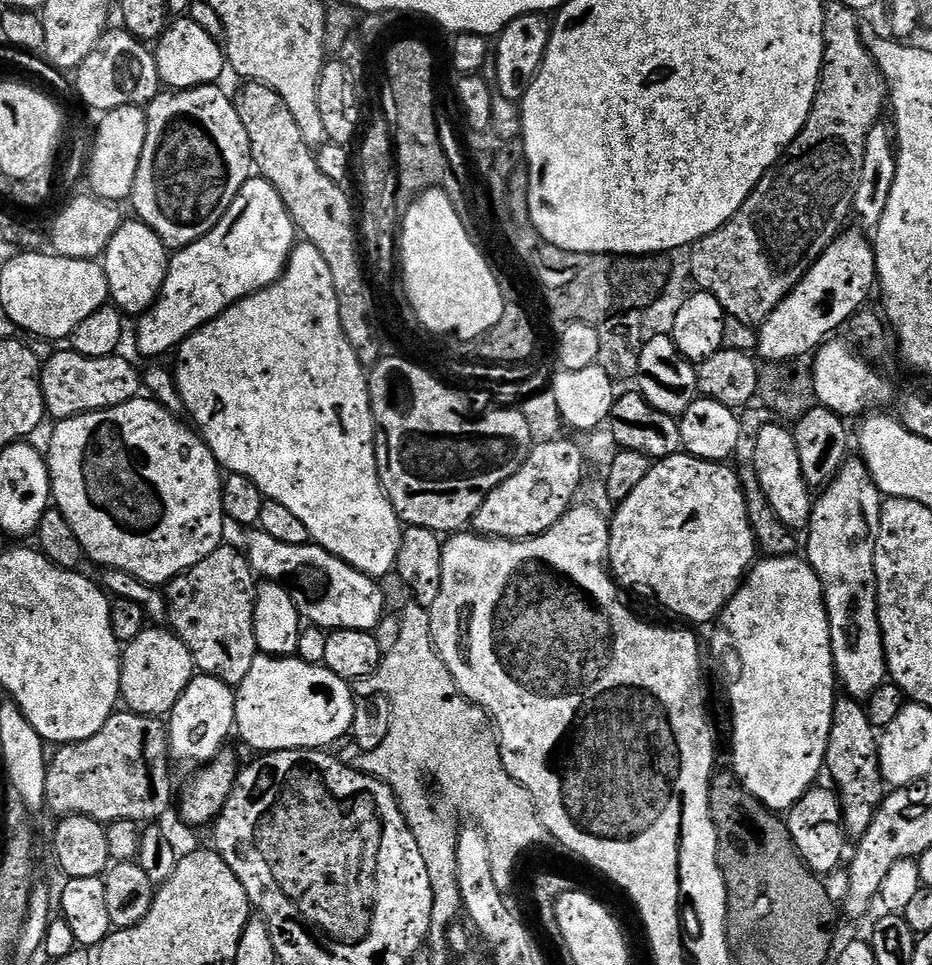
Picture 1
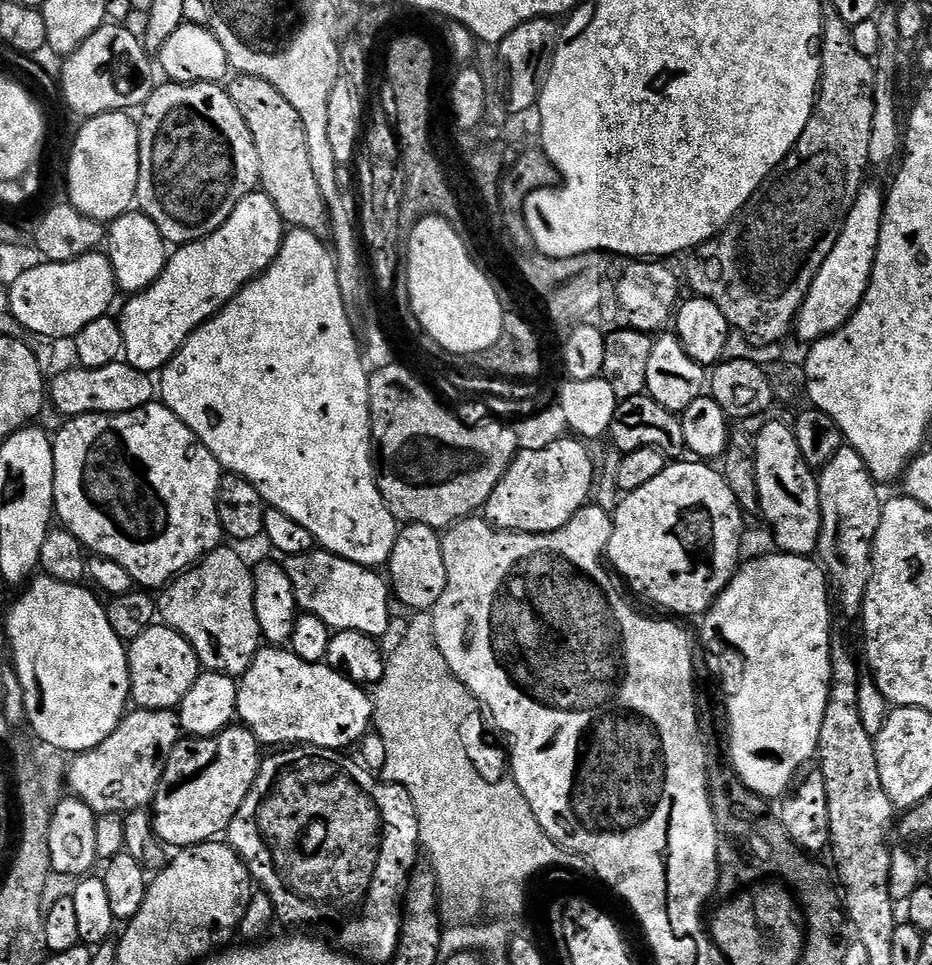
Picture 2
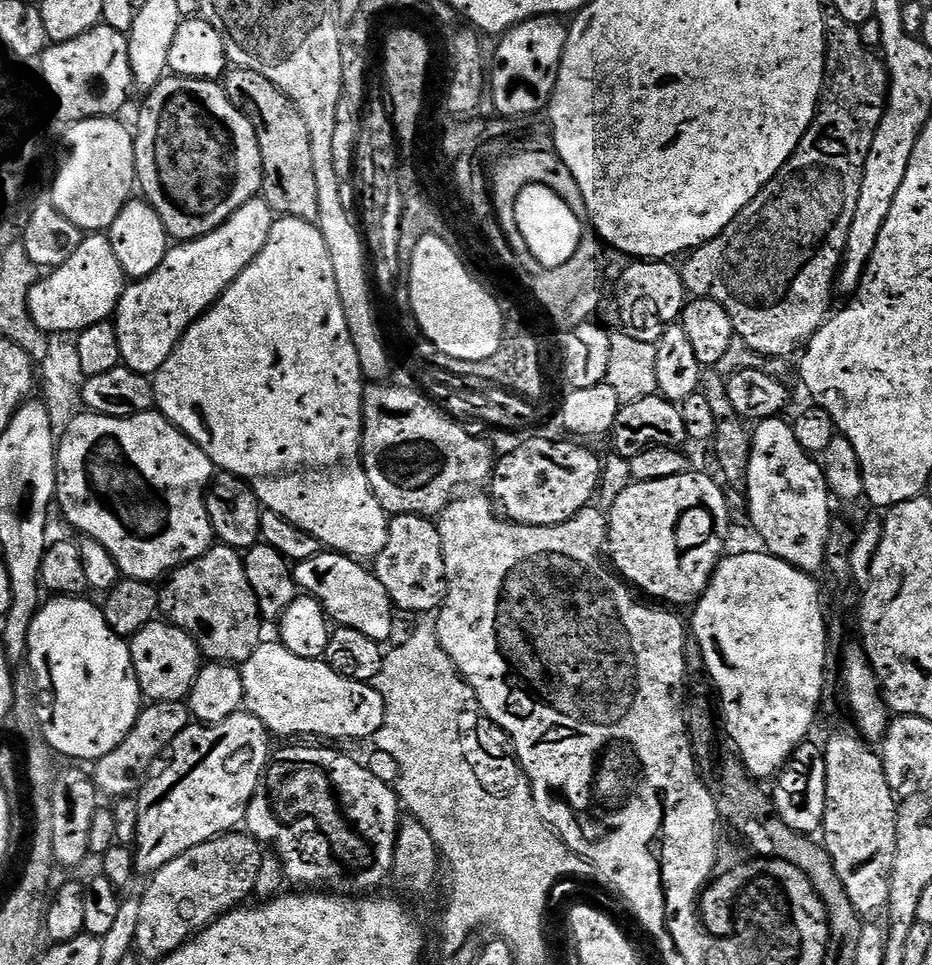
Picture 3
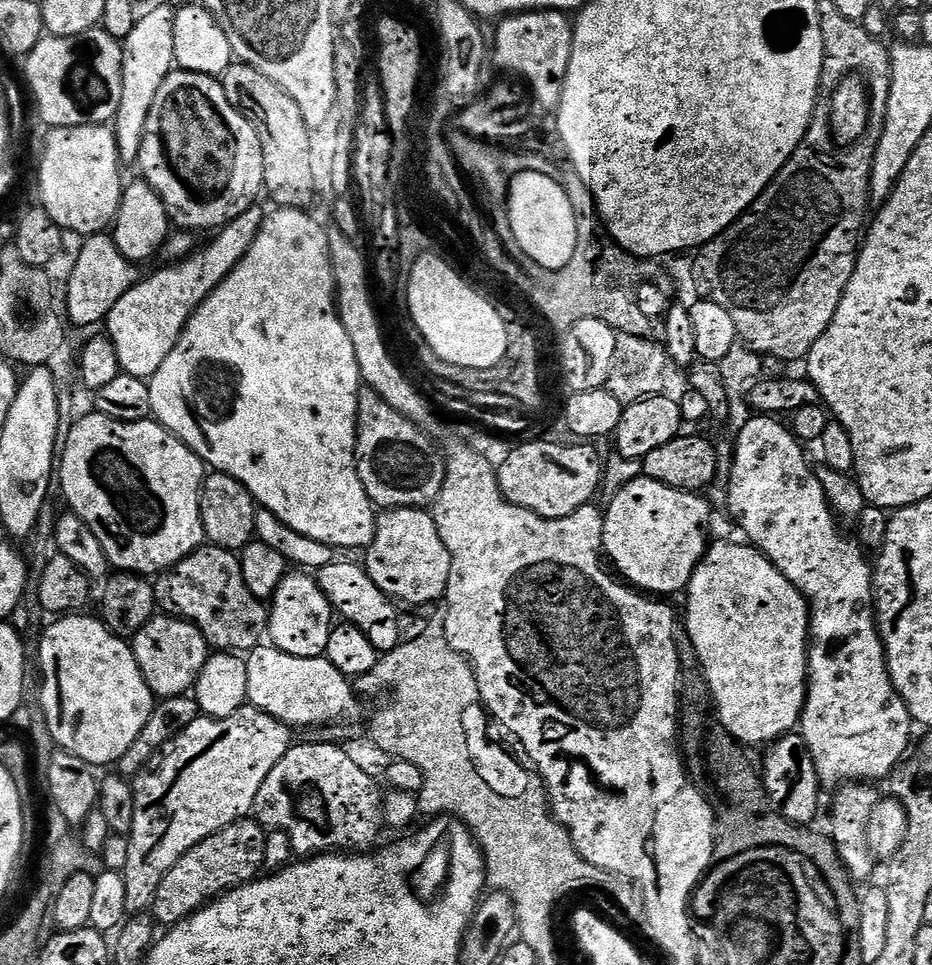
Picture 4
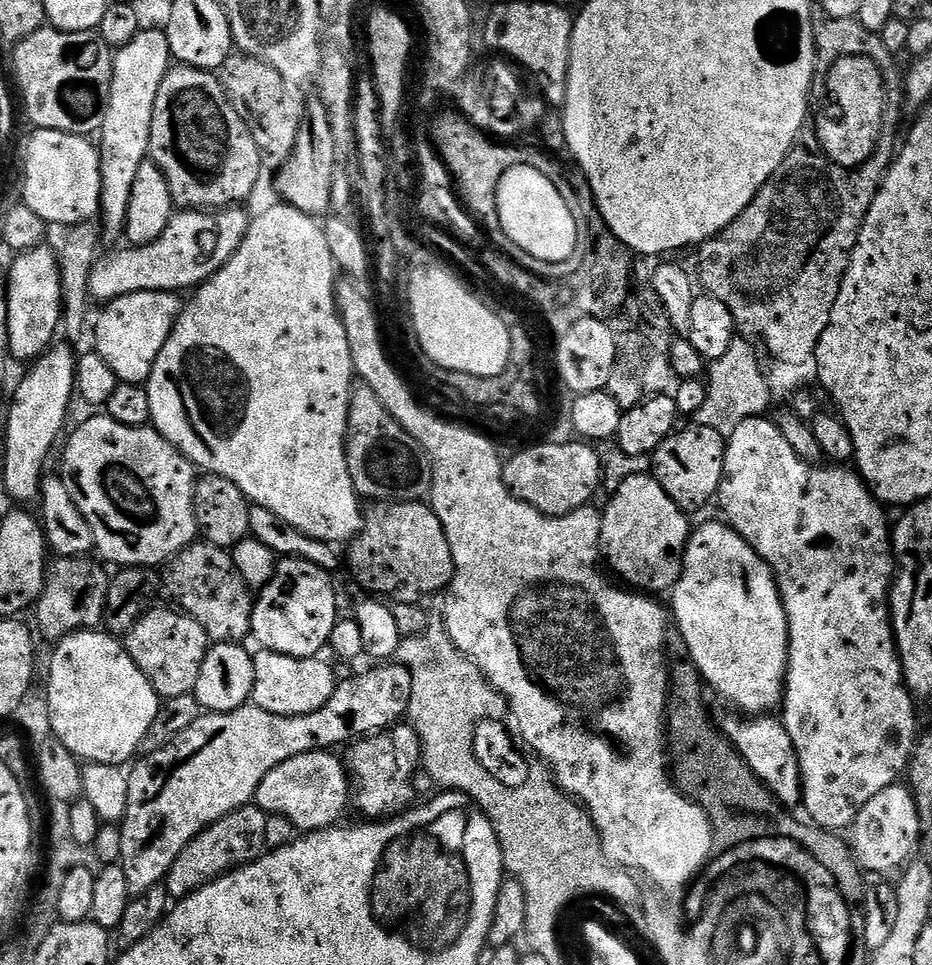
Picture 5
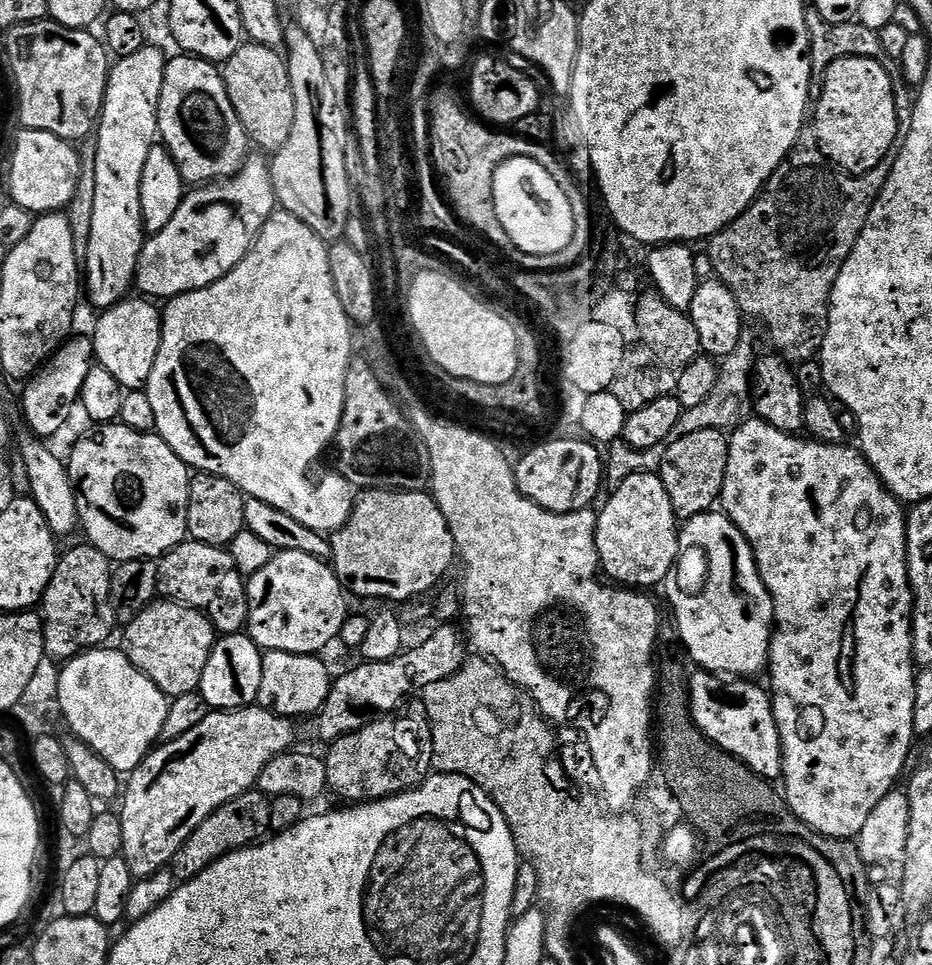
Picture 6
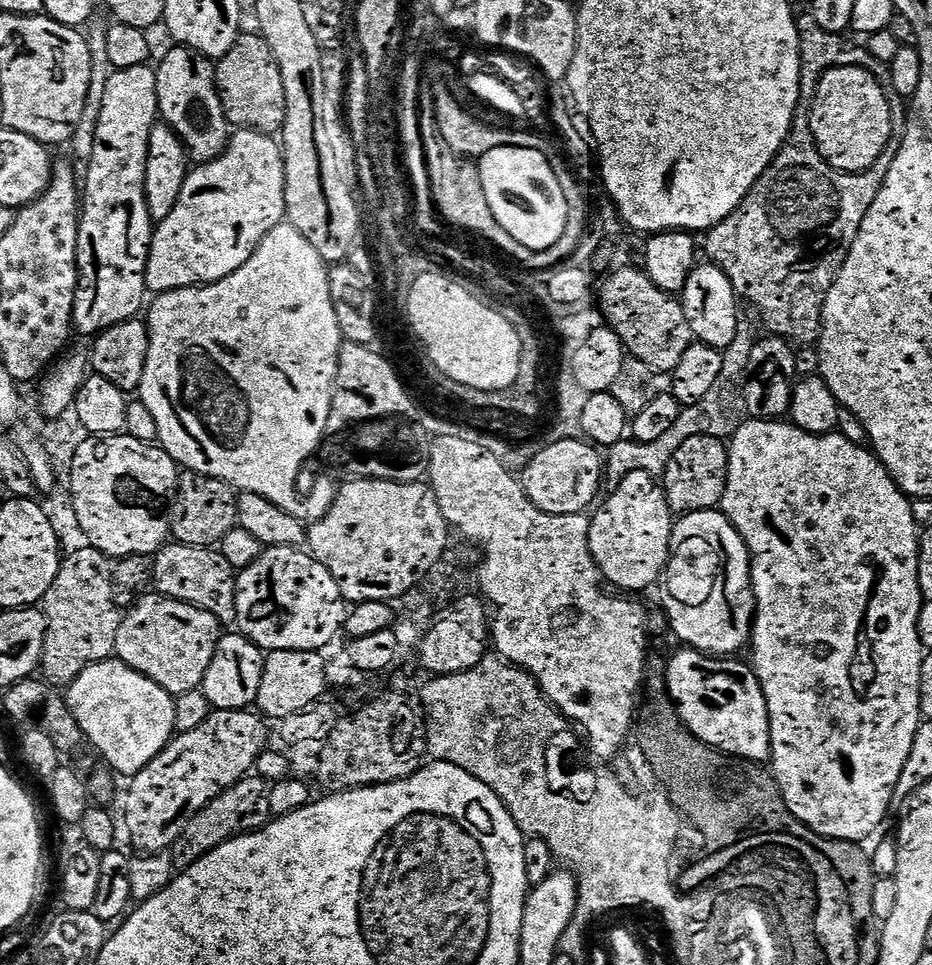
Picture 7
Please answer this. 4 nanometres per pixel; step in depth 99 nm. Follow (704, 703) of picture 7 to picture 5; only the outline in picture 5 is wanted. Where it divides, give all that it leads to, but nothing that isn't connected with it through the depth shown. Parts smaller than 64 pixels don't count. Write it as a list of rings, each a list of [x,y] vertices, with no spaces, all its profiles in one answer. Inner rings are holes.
[[[756,714],[751,718],[741,718],[739,715],[728,716],[722,720],[722,731],[728,741],[736,748],[741,756],[754,770],[760,779],[785,808],[792,810],[803,801],[802,774],[798,766],[798,754],[794,750],[794,742],[790,742],[790,734],[784,728],[783,719],[772,714]]]

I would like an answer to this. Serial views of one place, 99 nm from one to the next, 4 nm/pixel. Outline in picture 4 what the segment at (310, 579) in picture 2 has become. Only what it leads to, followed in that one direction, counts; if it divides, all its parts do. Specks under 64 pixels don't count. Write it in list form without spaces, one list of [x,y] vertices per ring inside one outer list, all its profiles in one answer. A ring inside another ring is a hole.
[[[344,558],[337,559],[335,564],[319,568],[318,579],[320,588],[328,595],[328,601],[332,603],[333,609],[339,615],[341,612],[344,615],[341,617],[347,623],[362,630],[362,634],[366,634],[366,638],[370,638],[370,642],[374,642],[377,652],[381,654],[392,652],[402,643],[398,634],[400,612],[397,605],[391,596],[378,590],[378,586],[374,586],[374,582],[359,563],[347,564]]]

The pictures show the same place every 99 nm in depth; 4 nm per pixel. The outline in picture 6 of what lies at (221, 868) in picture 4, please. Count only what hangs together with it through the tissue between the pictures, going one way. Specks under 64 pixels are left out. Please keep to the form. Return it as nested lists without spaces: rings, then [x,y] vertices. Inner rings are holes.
[[[253,790],[244,792],[238,798],[214,810],[214,814],[210,814],[210,818],[206,818],[206,822],[202,822],[202,826],[198,826],[198,830],[194,830],[190,838],[186,838],[182,850],[174,854],[170,867],[176,881],[193,880],[198,874],[202,874],[202,870],[218,862],[218,858],[243,848],[250,848],[253,844],[263,841],[270,832],[271,809],[271,799],[263,792]]]

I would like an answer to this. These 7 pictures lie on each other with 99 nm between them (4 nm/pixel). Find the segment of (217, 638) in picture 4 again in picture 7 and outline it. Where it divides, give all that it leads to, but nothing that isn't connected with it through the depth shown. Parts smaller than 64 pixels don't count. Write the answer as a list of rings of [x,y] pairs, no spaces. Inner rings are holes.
[[[169,542],[158,549],[152,556],[154,574],[152,575],[152,588],[159,595],[174,598],[178,602],[186,602],[190,606],[198,606],[214,618],[220,620],[221,625],[236,624],[236,577],[237,569],[222,558],[216,548],[203,548]]]

